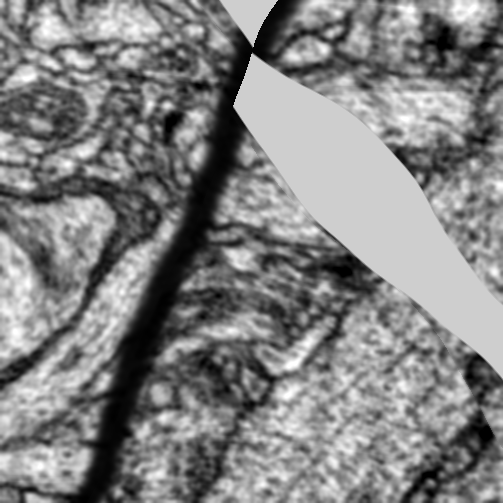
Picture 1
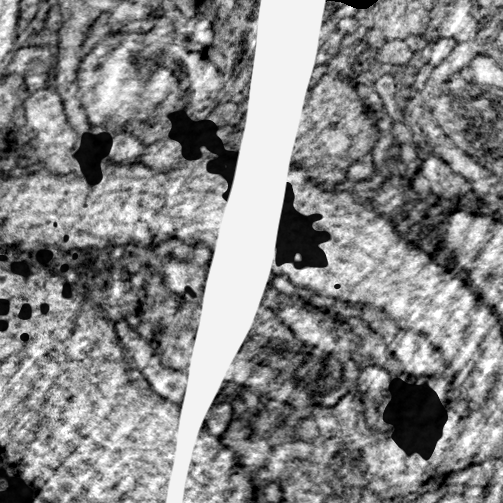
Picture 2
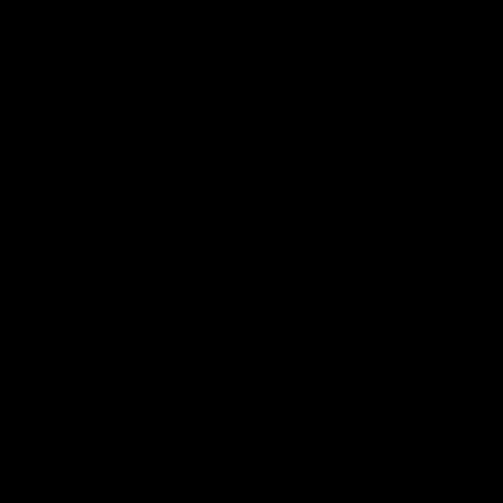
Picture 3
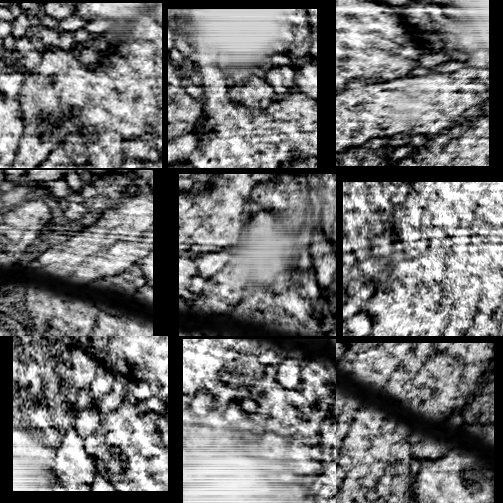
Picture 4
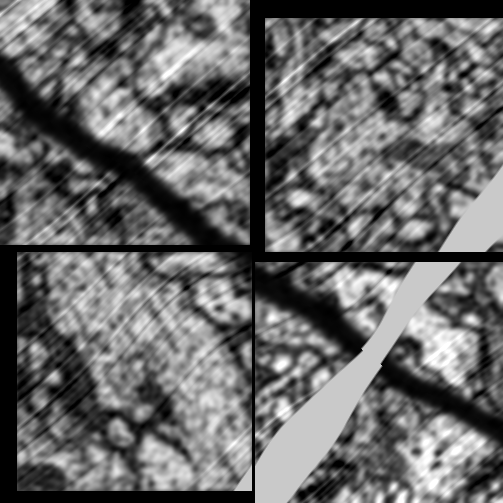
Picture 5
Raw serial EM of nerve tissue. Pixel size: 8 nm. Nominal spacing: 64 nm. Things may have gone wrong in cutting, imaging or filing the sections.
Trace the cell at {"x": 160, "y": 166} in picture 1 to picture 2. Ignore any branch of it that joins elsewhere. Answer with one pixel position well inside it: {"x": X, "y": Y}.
{"x": 362, "y": 191}

